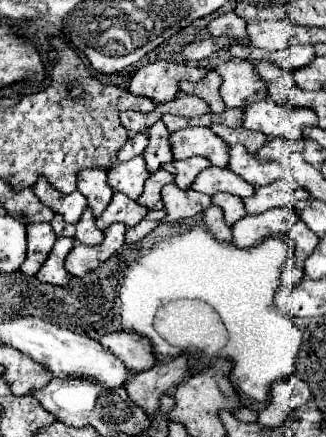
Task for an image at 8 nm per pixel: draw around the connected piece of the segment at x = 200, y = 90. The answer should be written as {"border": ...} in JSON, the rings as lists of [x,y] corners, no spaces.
{"border":[[[208,71],[208,75],[202,81],[198,81],[198,83],[182,81],[180,89],[184,93],[188,93],[188,95],[196,95],[196,97],[204,99],[210,105],[212,113],[222,113],[226,109],[226,105],[224,105],[220,93],[218,93],[220,85],[222,85],[222,77],[216,71]]]}

